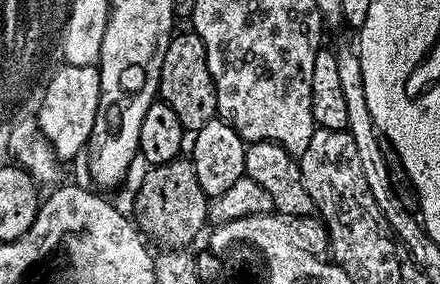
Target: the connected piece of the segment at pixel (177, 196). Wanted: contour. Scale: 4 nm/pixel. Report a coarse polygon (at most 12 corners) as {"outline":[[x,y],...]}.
{"outline":[[189,159],[146,168],[132,201],[150,242],[189,247],[211,204]]}

